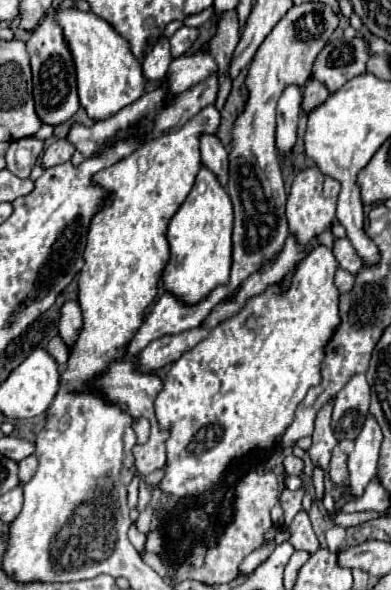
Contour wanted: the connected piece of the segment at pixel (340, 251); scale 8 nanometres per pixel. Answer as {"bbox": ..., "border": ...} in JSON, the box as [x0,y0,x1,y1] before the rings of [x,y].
{"bbox":[333,237,361,273],"border":[[[335,237],[335,245],[333,245],[333,255],[337,257],[337,261],[339,261],[339,265],[343,267],[343,269],[347,269],[349,273],[357,273],[359,271],[359,267],[361,267],[361,257],[357,255],[357,251],[355,251],[355,247],[349,243],[349,239],[345,237],[345,239],[339,239],[339,237]]]}

